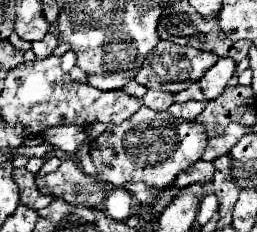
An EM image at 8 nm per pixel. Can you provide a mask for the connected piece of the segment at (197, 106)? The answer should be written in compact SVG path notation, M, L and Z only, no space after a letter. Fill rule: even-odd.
M186 101L186 103L174 103L168 107L168 113L174 115L174 119L196 119L204 111L204 103L200 101Z

